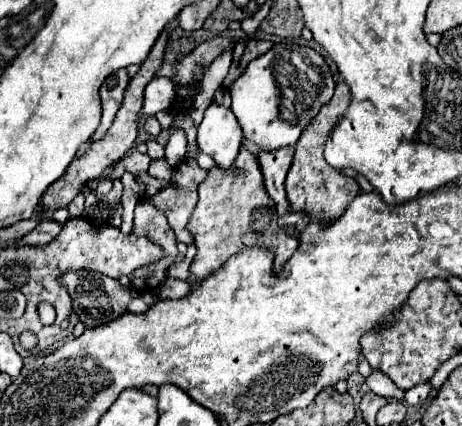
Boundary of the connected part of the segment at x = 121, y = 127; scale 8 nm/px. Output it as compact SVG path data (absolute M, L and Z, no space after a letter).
M164 31L164 33L156 39L152 51L148 53L148 59L140 65L140 71L130 79L130 83L128 83L128 87L126 87L126 91L124 91L124 101L122 101L122 105L120 105L120 109L118 109L118 113L116 113L116 119L114 119L112 127L108 129L108 135L104 135L104 139L100 139L100 141L94 141L92 147L90 147L84 155L76 157L76 159L70 163L68 171L66 171L56 183L52 183L52 187L48 187L48 191L42 195L40 205L38 205L36 211L40 211L44 217L50 217L56 209L68 207L68 203L70 203L76 195L82 193L82 187L86 187L90 181L102 177L104 171L106 171L112 163L120 161L120 159L130 151L130 147L134 145L134 141L136 141L136 137L138 137L138 119L140 119L140 109L142 109L142 99L144 99L144 97L142 97L142 95L144 95L144 87L148 85L150 79L154 79L156 71L158 71L160 65L162 65L162 55L164 55L166 39L168 39L168 33Z

